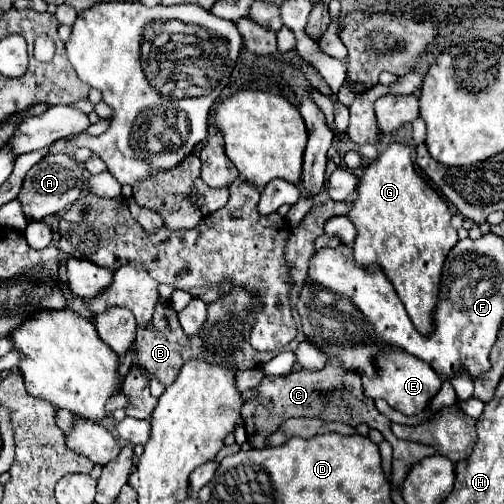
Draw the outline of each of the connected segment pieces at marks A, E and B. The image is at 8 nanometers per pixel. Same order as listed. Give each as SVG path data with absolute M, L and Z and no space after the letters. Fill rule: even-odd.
M49 153L47 157L43 157L39 163L35 163L29 169L17 199L21 201L27 217L41 221L47 215L53 215L57 211L73 205L77 201L77 197L81 197L83 191L85 191L85 175L81 171L81 165L75 159L71 159L69 155Z
M387 347L383 355L375 357L375 365L379 369L379 375L375 379L369 379L361 375L363 379L363 389L369 399L385 399L393 409L401 411L403 415L419 415L425 411L429 401L439 393L441 389L441 379L439 375L425 365L421 359L401 351L401 349L391 349Z
M237 285L223 299L219 299L207 307L205 327L195 337L187 337L181 329L175 309L169 305L157 303L151 325L137 328L137 341L135 341L137 363L139 363L139 367L143 367L149 373L151 379L161 381L163 385L171 385L173 379L177 377L181 365L191 359L207 361L211 365L233 367L239 371L253 369L253 367L261 365L261 353L257 353L251 347L249 333L257 321L259 311L261 311L261 301L257 301L247 287L243 289L243 285Z

